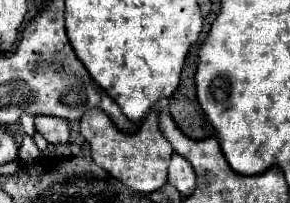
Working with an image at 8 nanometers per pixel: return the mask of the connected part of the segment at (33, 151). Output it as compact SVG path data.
M25 135L23 141L21 141L21 149L19 149L19 159L23 163L31 163L31 161L37 161L41 157L41 151L37 149L35 145L35 139L31 135Z

